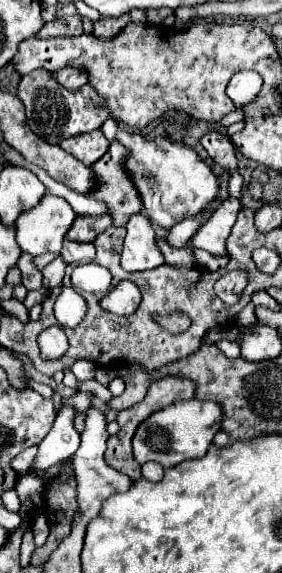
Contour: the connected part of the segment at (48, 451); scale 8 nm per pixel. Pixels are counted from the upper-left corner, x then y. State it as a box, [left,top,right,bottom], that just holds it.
[33,405,79,471]

